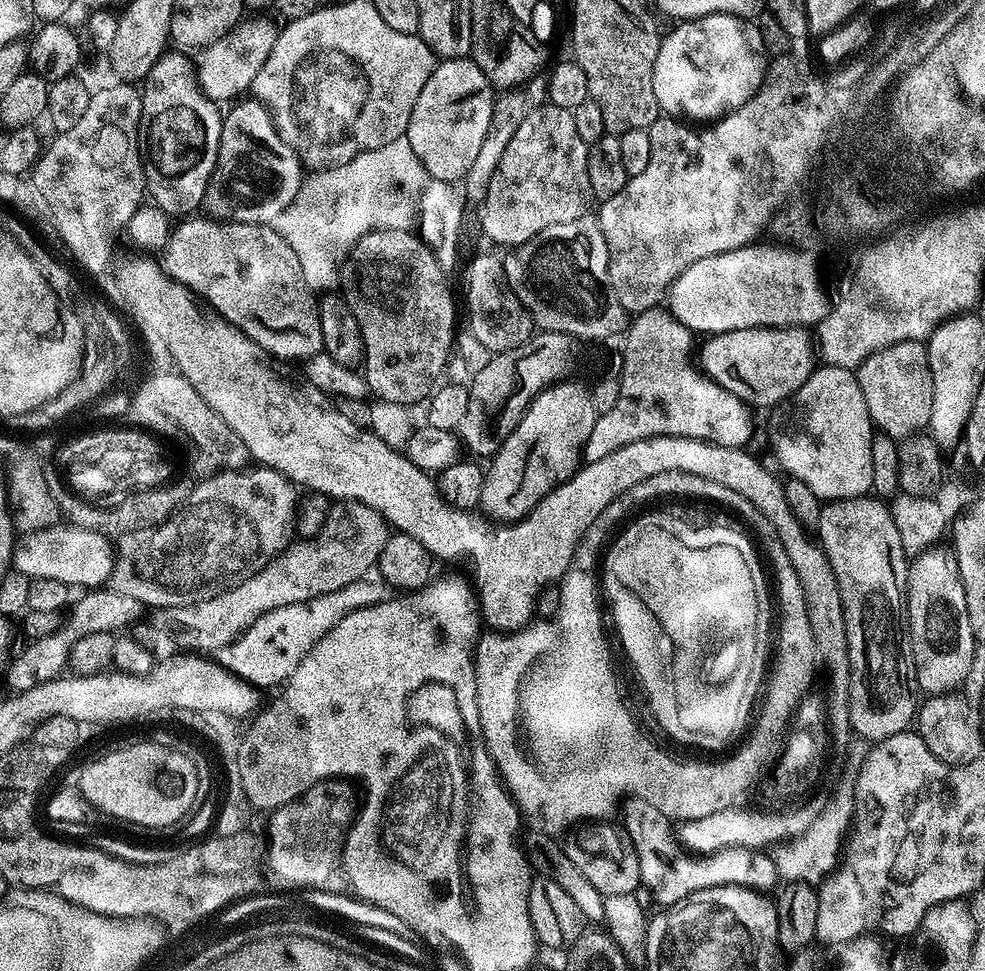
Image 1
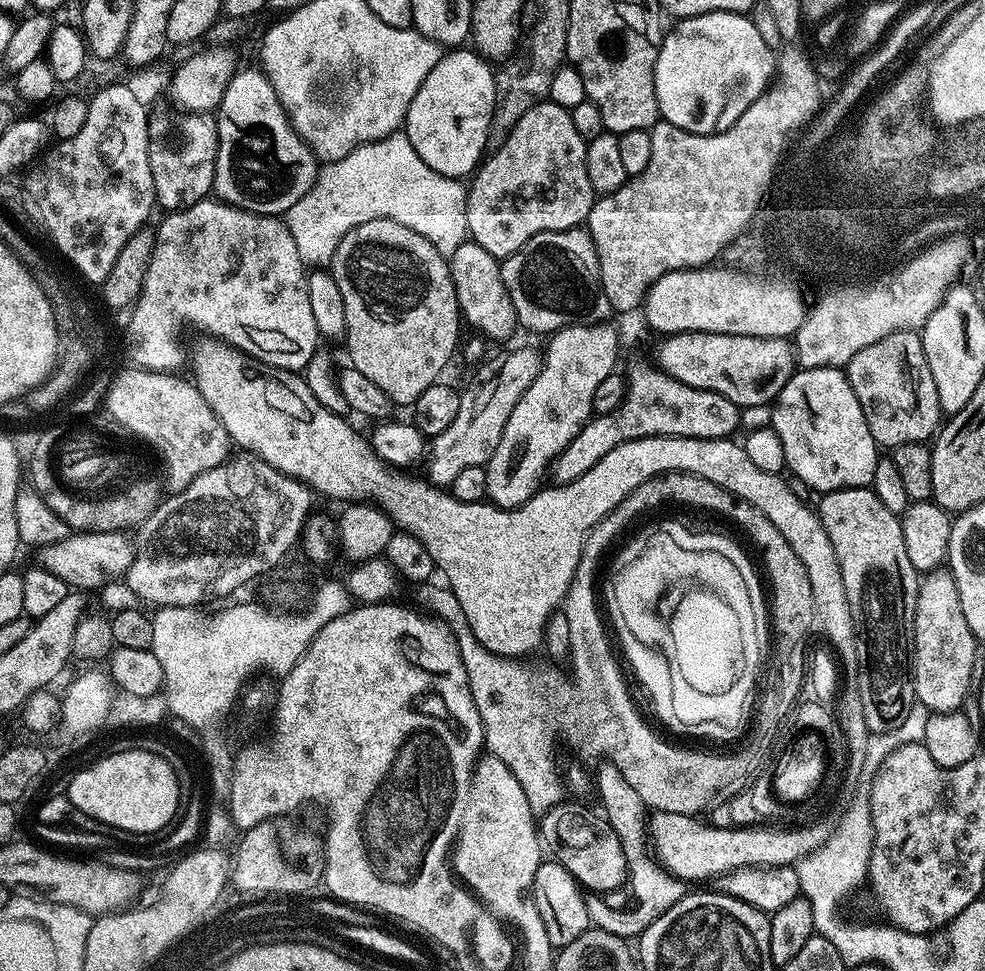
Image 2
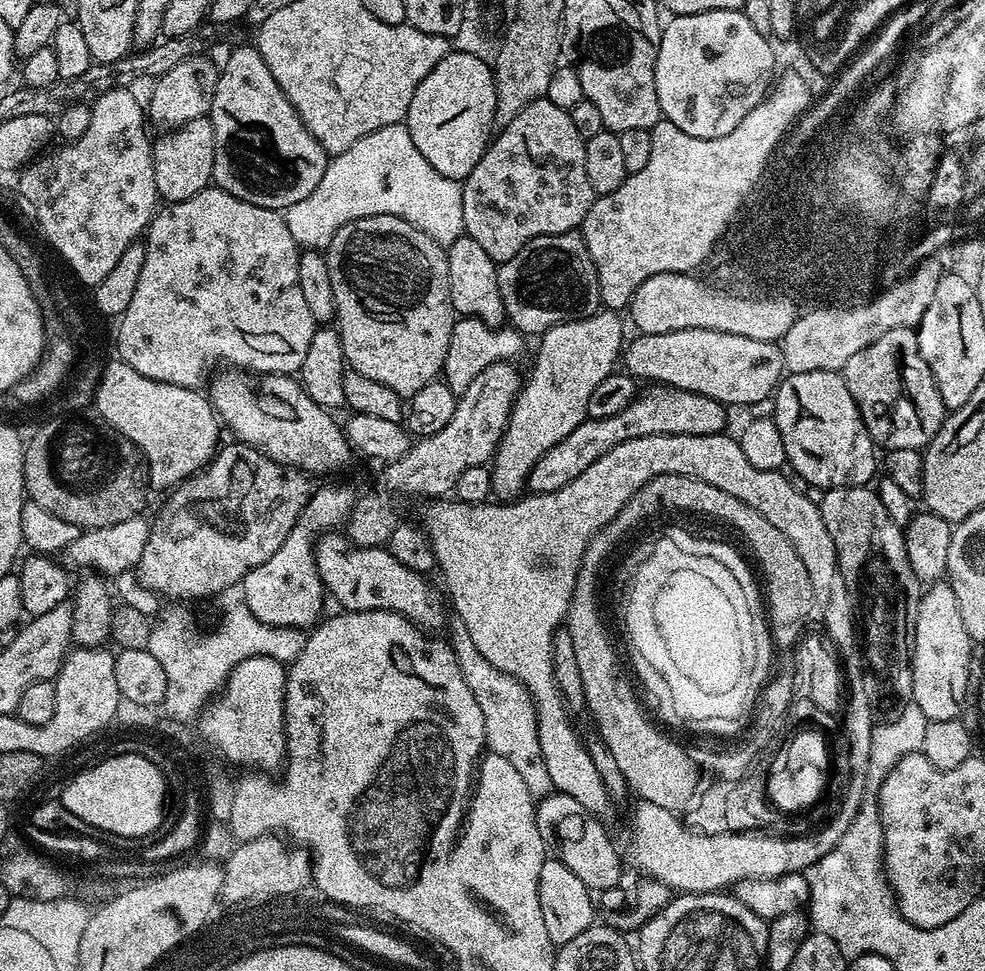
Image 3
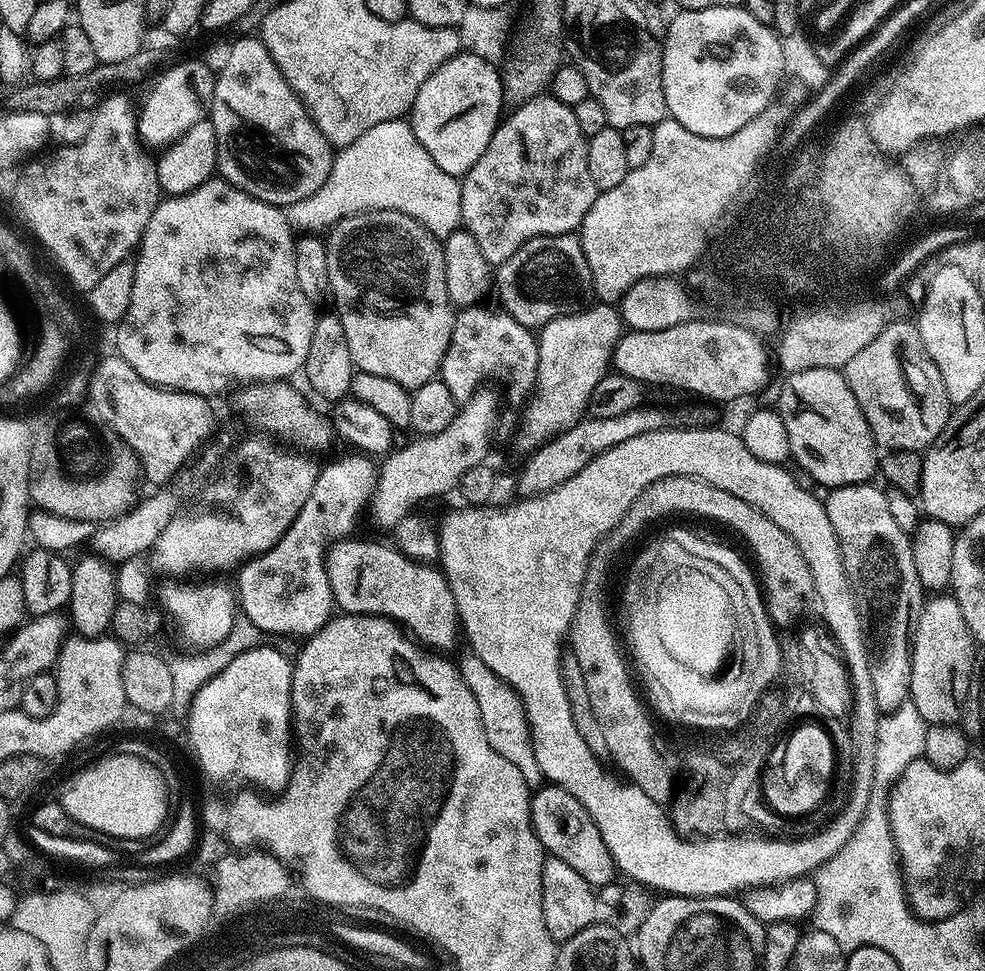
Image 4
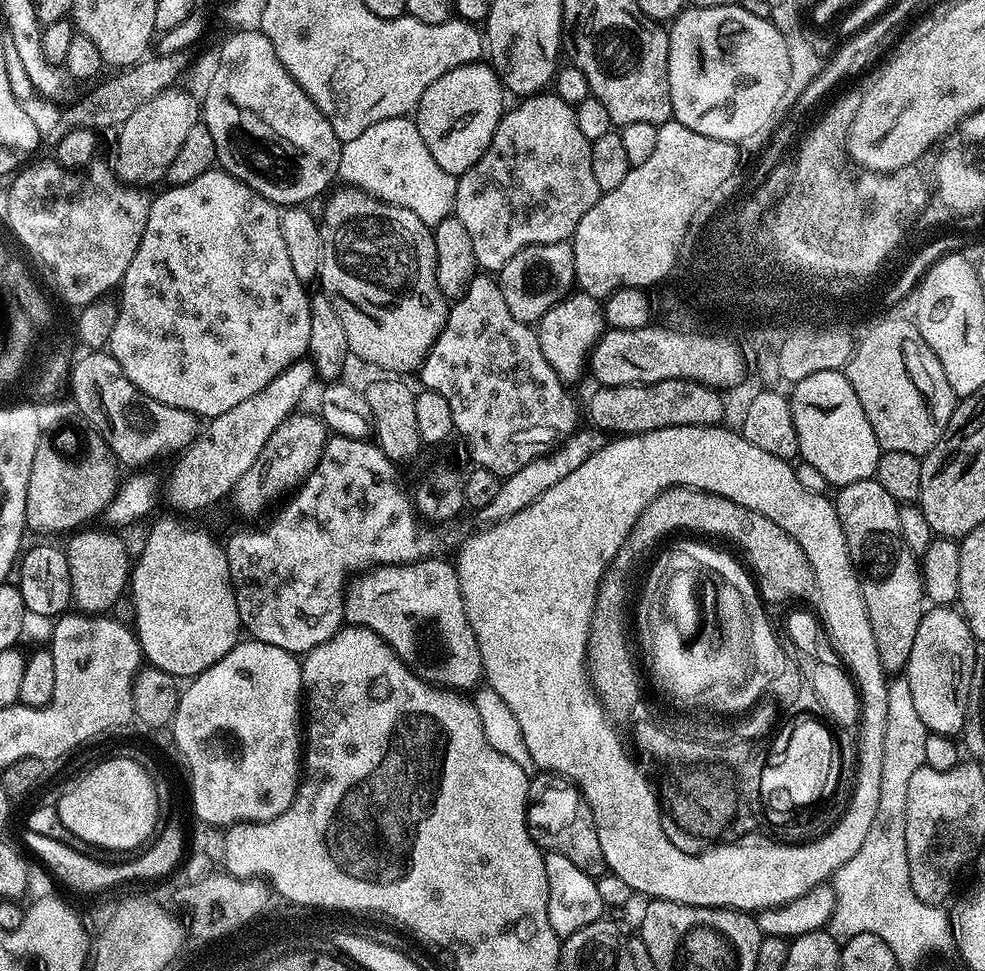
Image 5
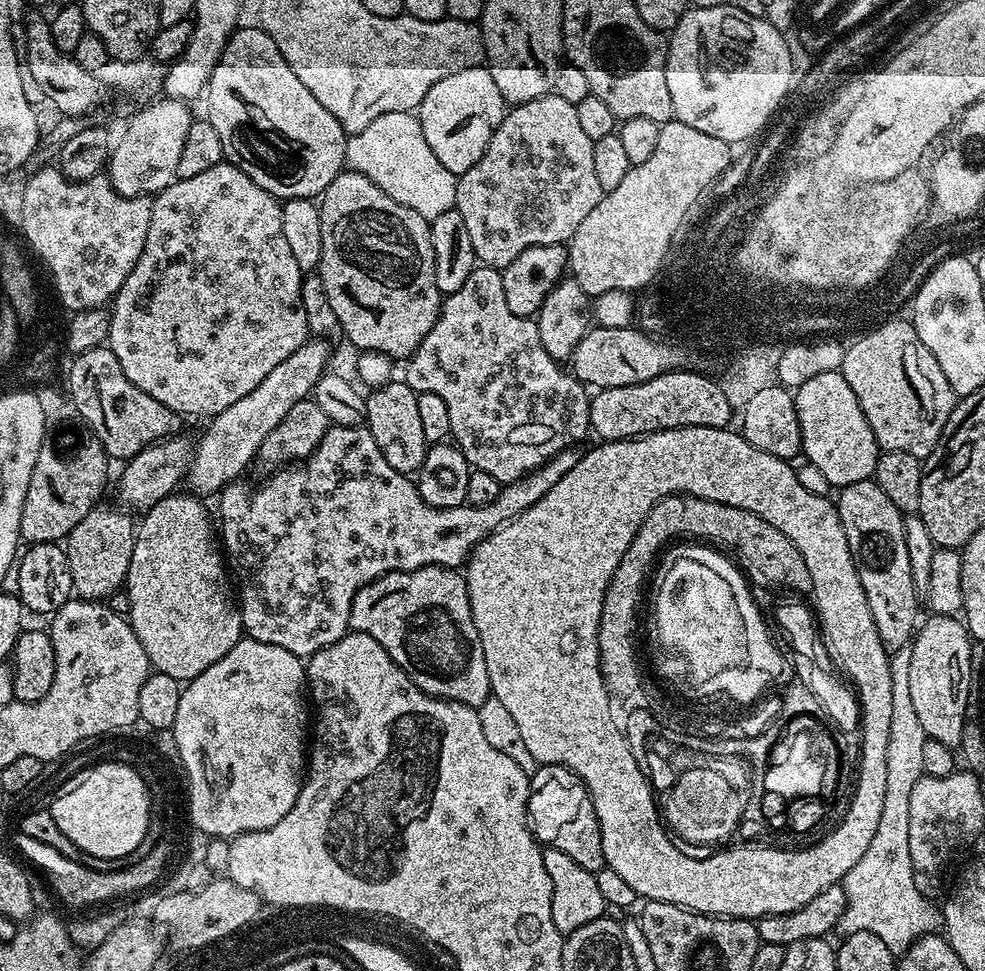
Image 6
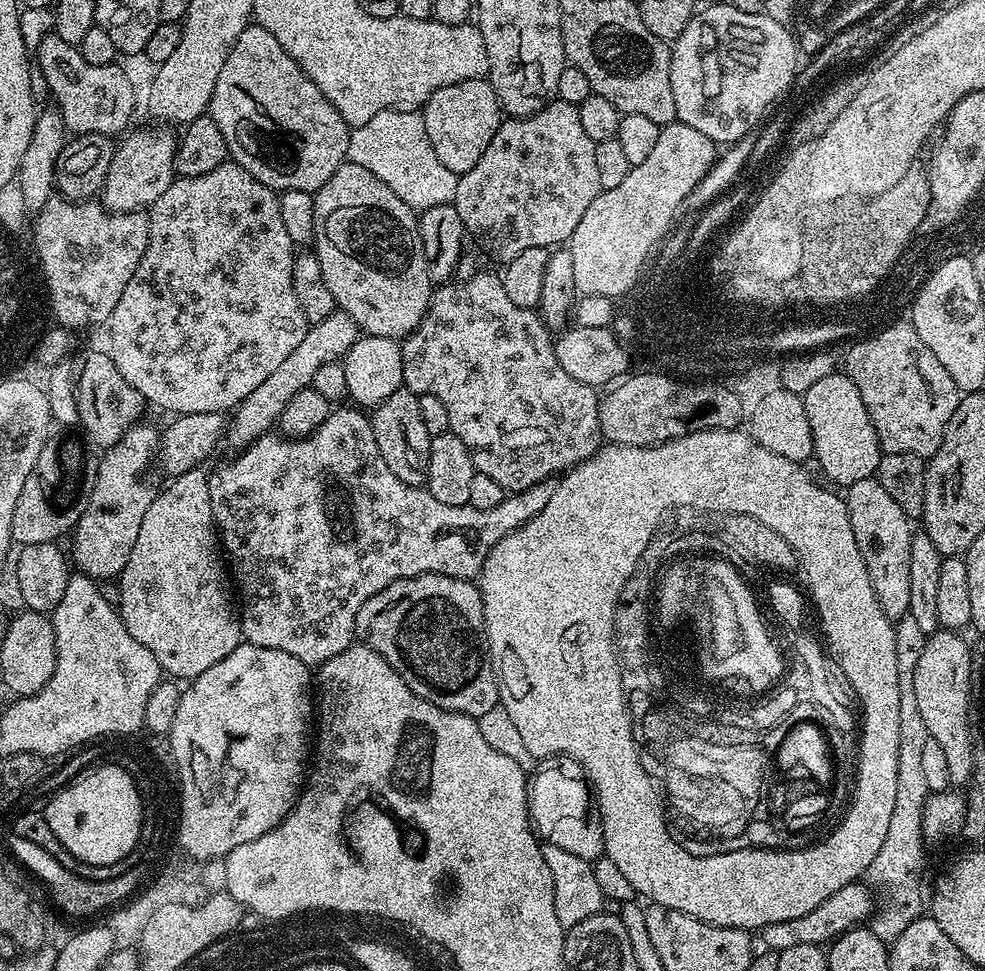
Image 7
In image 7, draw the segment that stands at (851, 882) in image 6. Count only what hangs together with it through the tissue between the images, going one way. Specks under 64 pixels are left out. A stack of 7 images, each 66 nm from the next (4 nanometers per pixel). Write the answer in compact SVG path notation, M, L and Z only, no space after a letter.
M910 615L899 617L895 623L896 649L898 650L898 790L894 797L894 814L890 817L890 830L878 858L869 866L866 880L878 893L878 907L870 917L870 927L878 938L891 942L922 915L920 908L920 871L924 868L924 831L922 830L922 810L929 798L926 773L922 770L922 753L926 751L928 731L926 722L918 710L914 699L914 666L924 649L926 634L918 622Z

